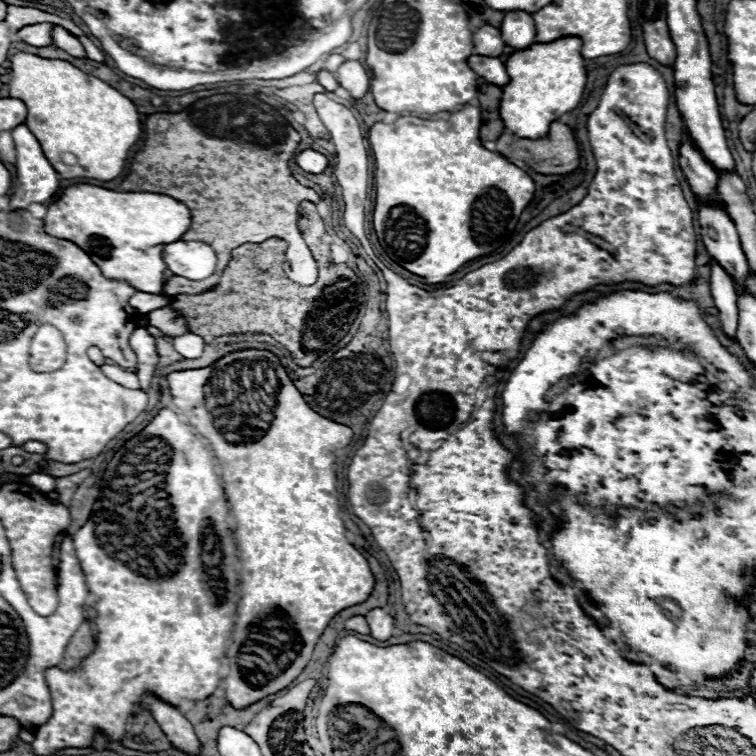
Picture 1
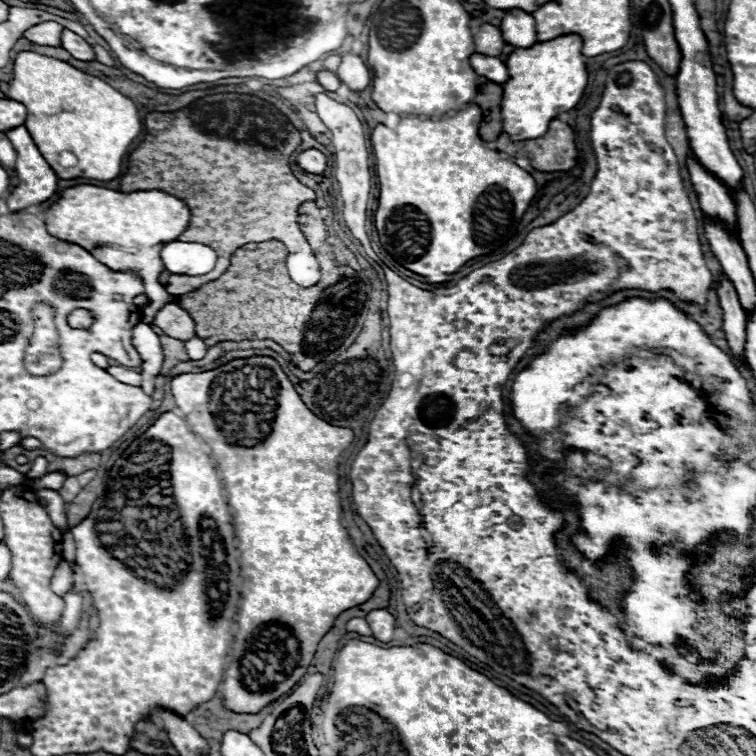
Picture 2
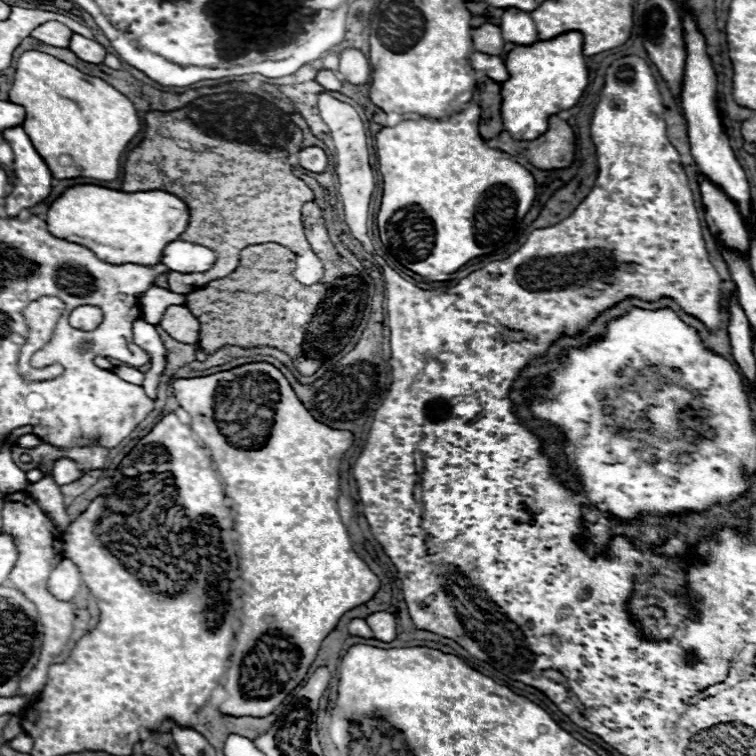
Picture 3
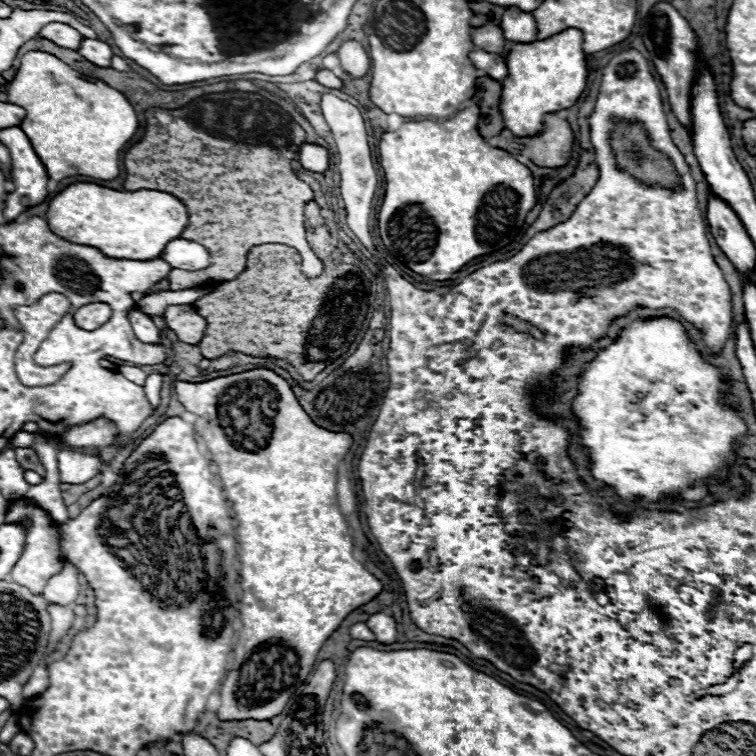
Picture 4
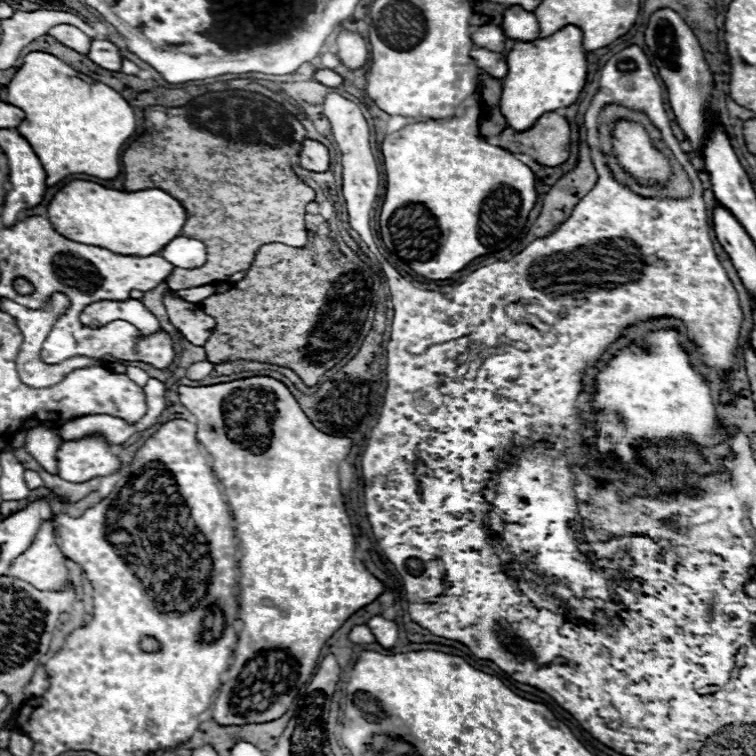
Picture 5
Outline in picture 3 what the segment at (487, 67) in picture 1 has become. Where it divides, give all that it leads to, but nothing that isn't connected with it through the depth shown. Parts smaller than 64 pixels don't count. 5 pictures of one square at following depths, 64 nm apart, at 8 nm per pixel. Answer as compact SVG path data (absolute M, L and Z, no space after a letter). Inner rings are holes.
M474 52L474 54L470 54L470 64L472 64L474 70L486 72L486 76L492 78L494 82L508 80L508 70L506 70L506 64L504 64L504 60L500 56Z

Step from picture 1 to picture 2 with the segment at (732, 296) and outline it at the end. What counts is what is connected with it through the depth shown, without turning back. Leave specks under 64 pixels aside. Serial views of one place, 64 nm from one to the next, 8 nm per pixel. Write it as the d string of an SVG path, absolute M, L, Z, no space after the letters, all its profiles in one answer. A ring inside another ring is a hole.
M720 278L718 280L718 300L720 300L720 306L722 306L722 312L724 312L724 334L726 334L726 340L728 340L728 346L730 346L730 352L740 358L742 362L746 362L746 356L744 356L744 340L746 340L746 312L744 308L740 306L740 300L738 300L738 294L732 286L732 282L728 278Z

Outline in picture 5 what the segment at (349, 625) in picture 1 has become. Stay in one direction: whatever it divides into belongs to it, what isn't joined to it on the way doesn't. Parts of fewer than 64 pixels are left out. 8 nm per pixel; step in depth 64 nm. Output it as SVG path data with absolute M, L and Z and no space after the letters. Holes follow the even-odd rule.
M354 626L352 630L350 630L350 640L354 642L354 644L372 644L374 642L374 634L370 632L370 628L368 626Z

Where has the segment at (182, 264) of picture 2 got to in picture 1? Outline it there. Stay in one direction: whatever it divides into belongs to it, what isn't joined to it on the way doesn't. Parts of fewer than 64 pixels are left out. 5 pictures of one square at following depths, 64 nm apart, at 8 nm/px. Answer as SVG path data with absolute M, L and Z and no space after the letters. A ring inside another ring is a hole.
M176 240L162 250L168 270L188 280L204 280L216 270L216 252L204 242Z

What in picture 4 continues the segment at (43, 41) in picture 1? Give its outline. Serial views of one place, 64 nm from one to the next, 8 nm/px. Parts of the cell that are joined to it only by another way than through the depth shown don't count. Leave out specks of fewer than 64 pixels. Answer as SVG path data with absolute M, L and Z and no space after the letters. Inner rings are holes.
M52 22L48 26L44 26L40 30L42 38L48 38L50 42L56 42L58 46L68 46L70 50L78 50L82 44L82 34L78 30L74 30L68 24L60 24L60 22Z

